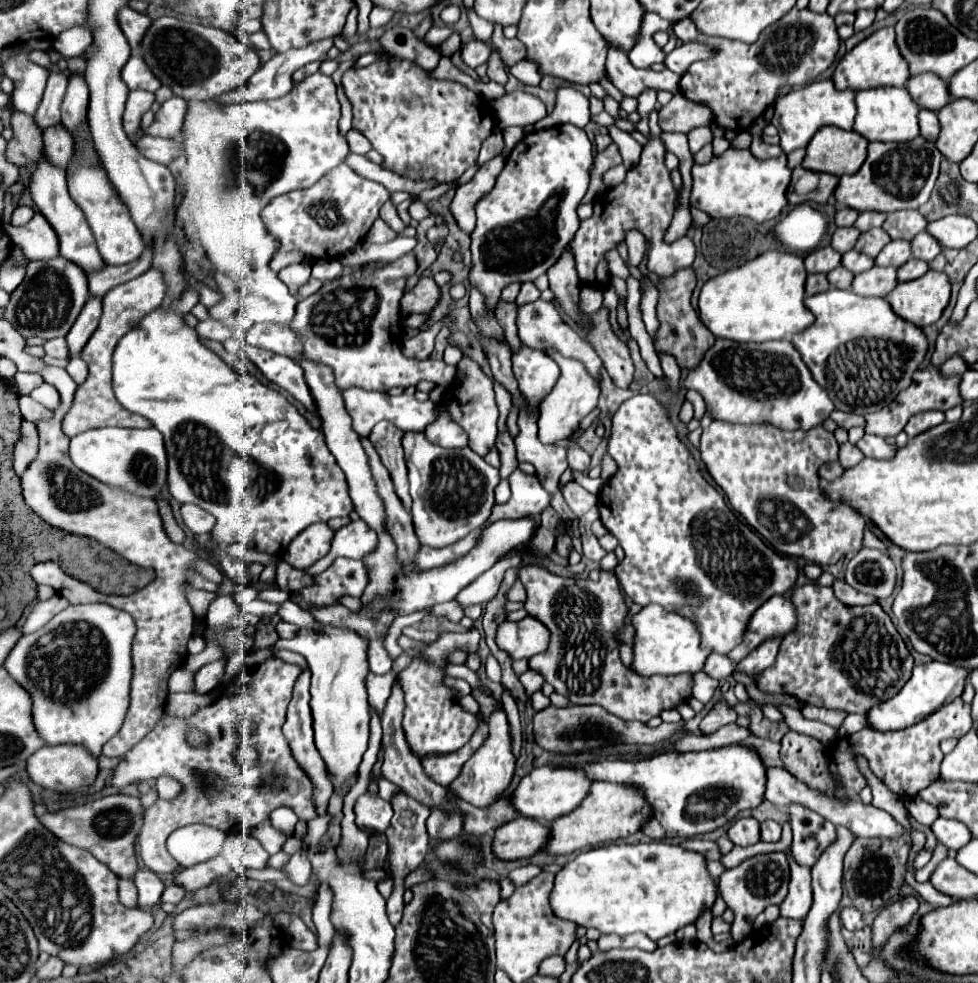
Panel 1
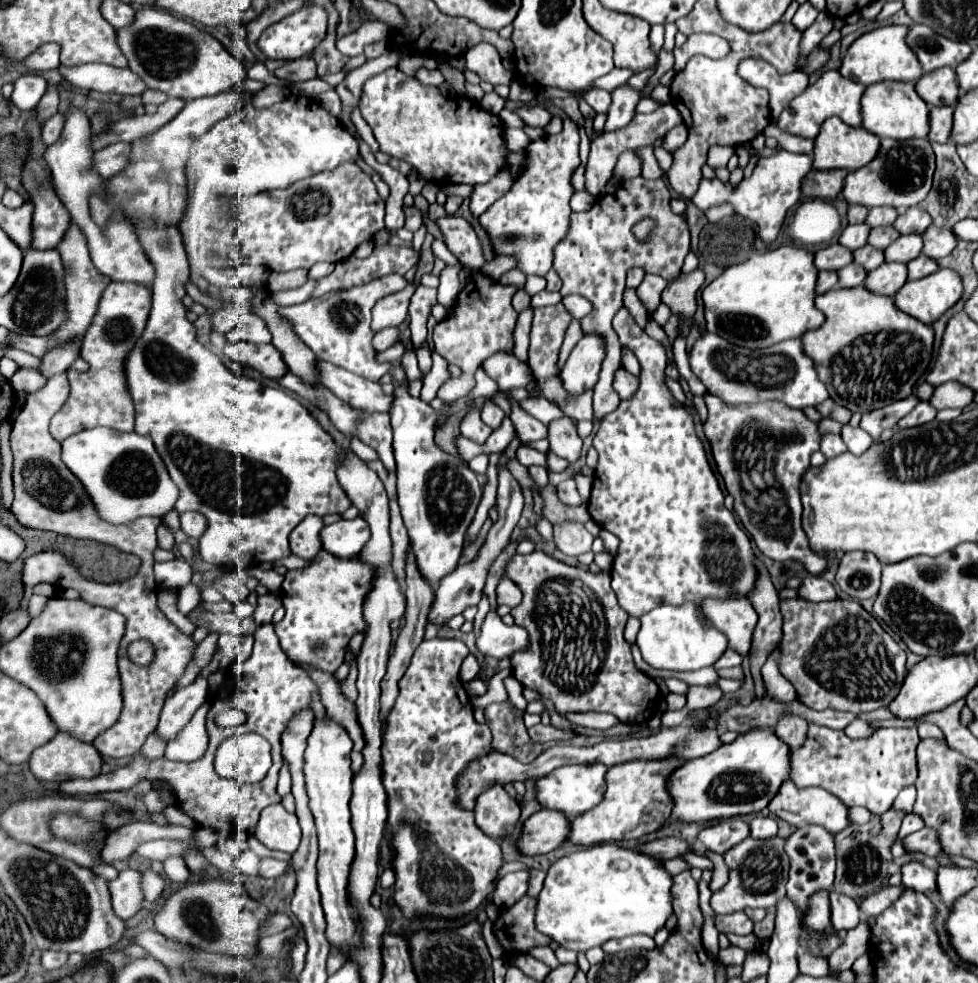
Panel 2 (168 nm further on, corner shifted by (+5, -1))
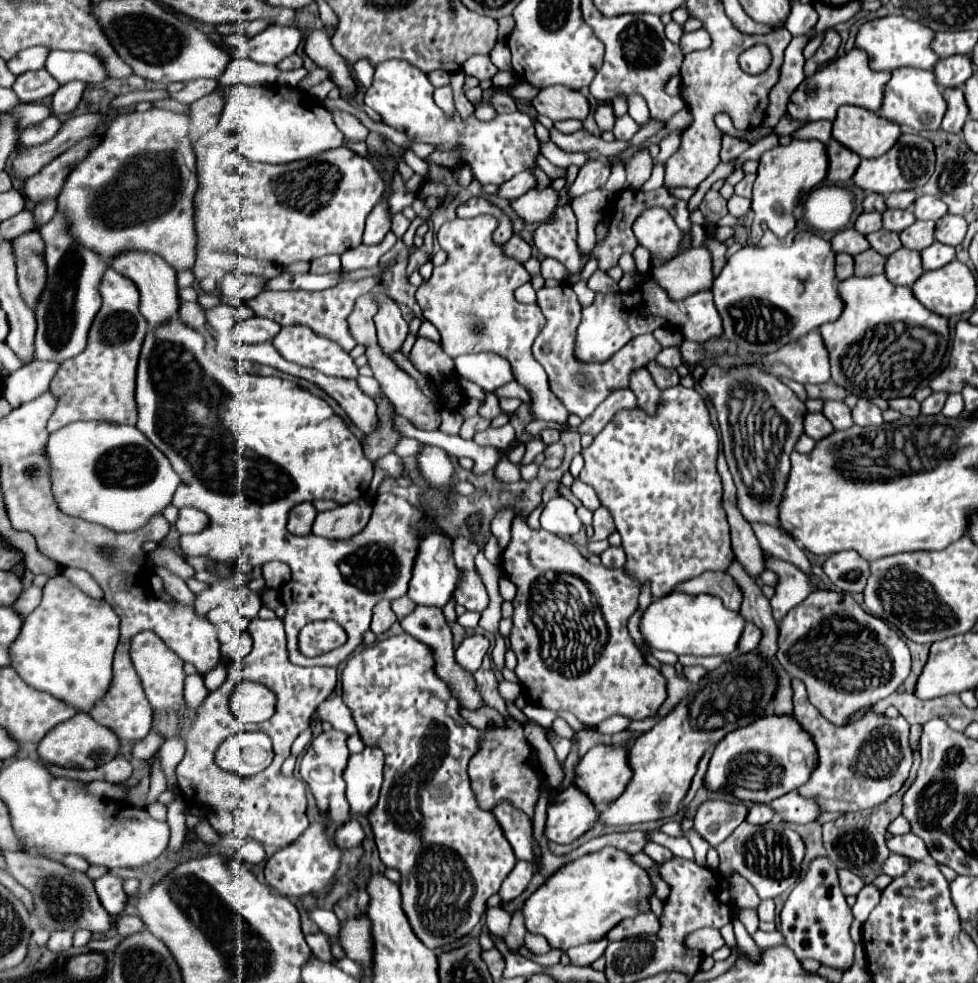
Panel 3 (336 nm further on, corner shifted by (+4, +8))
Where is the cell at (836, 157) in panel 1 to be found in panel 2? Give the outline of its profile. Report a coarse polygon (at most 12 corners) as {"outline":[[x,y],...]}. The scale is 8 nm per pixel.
{"outline":[[826,119],[814,143],[814,169],[856,171],[880,137]]}

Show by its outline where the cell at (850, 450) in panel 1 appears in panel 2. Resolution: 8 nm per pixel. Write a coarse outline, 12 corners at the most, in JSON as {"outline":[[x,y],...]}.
{"outline":[[820,435],[824,457],[836,457],[846,451],[840,435]]}

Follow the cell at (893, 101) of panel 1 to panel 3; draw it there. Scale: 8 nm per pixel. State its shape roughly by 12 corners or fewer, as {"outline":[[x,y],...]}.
{"outline":[[897,68],[879,116],[921,132],[945,114],[931,70]]}

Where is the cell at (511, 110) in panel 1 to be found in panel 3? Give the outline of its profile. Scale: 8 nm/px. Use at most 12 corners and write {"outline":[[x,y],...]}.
{"outline":[[565,86],[545,88],[531,102],[553,122],[583,120],[587,98]]}

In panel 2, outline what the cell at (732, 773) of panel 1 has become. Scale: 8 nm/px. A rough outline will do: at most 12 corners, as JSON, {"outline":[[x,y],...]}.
{"outline":[[752,729],[668,779],[672,817],[758,813],[790,747]]}

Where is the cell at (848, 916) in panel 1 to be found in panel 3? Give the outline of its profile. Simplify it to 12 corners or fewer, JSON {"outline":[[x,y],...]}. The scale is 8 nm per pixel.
{"outline":[[839,870],[845,896],[857,896],[865,882],[849,870]]}

